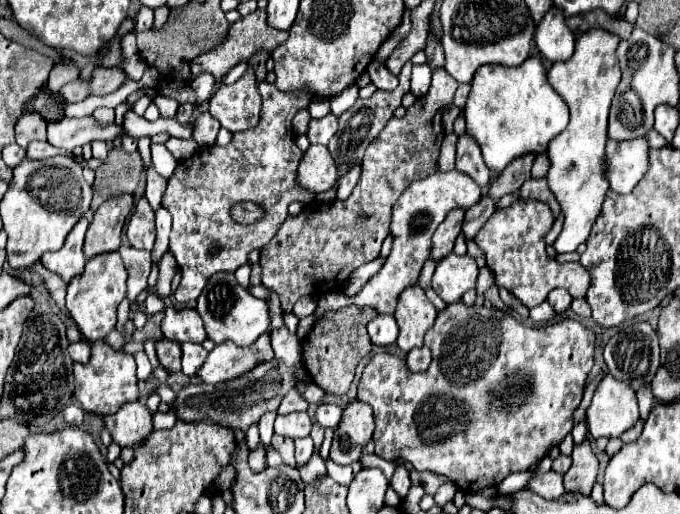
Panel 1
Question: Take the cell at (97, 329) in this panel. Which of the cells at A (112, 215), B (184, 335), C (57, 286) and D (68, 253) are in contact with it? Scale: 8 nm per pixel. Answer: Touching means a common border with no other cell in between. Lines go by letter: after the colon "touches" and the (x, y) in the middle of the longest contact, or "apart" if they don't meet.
A: touches (102, 253)
B: apart
C: touches (64, 299)
D: touches (80, 273)

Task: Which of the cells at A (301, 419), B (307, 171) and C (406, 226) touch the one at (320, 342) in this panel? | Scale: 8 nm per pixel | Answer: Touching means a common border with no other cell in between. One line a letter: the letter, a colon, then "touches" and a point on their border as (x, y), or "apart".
A: apart
B: apart
C: touches (347, 306)

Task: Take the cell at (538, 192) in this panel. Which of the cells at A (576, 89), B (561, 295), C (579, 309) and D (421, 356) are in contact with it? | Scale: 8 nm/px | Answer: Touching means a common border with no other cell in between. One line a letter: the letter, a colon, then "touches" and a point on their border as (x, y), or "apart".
A: touches (548, 186)
B: apart
C: apart
D: apart

